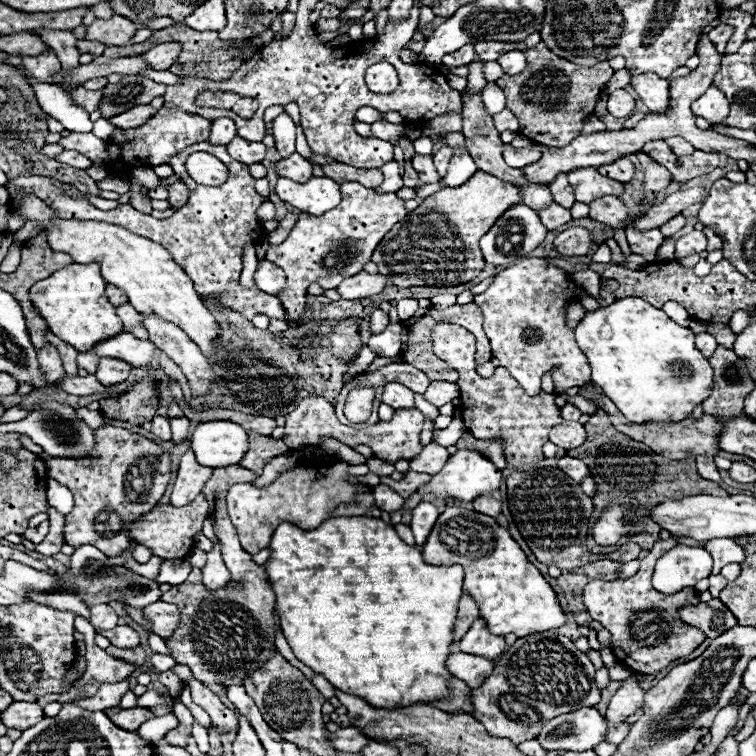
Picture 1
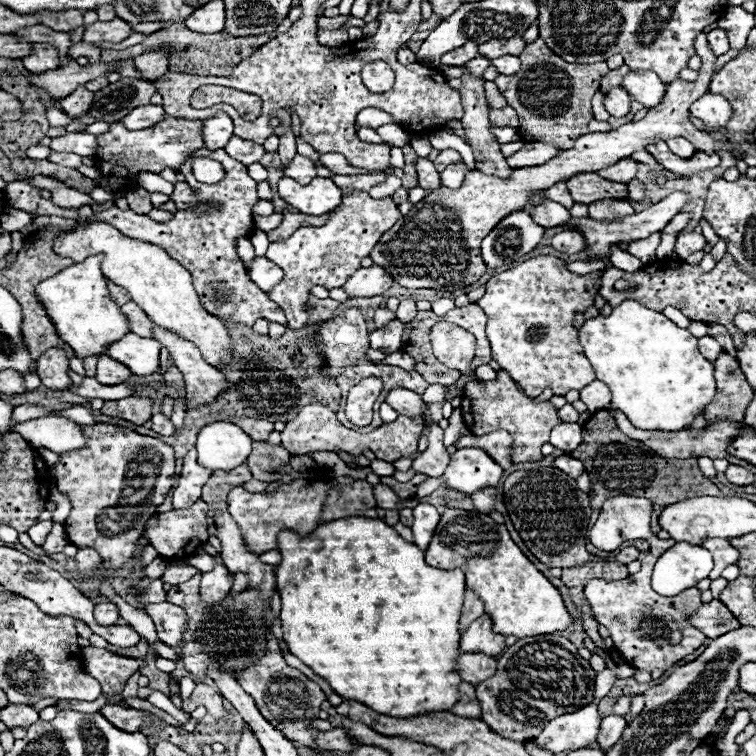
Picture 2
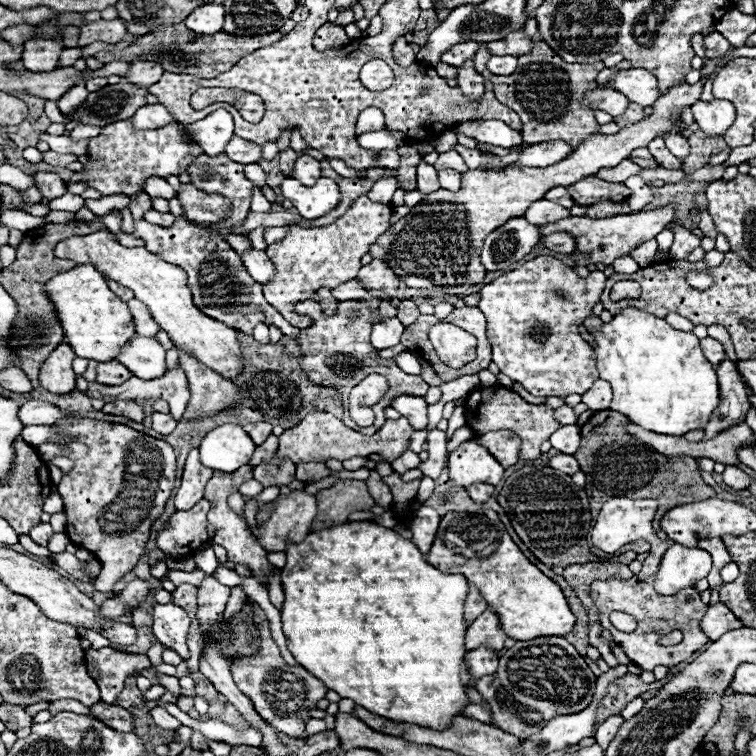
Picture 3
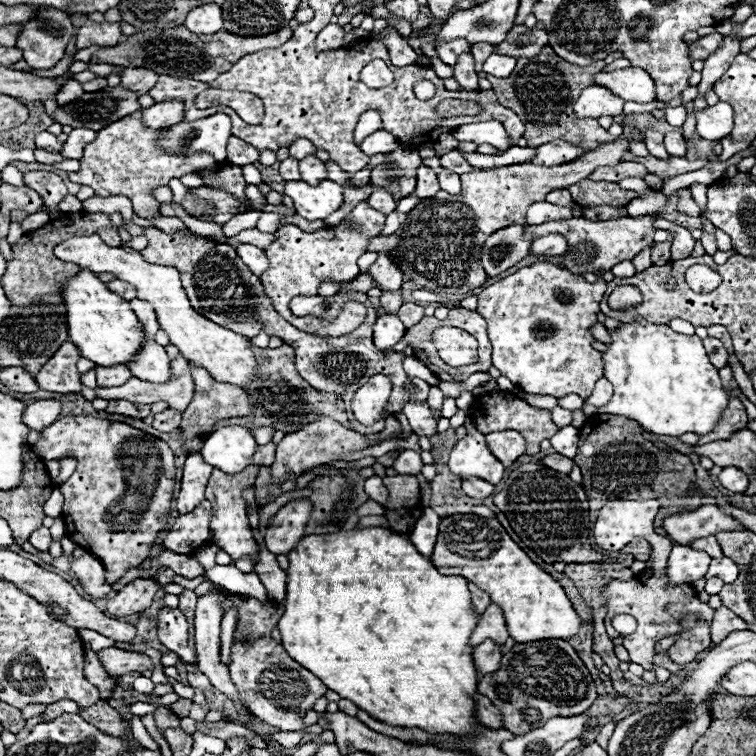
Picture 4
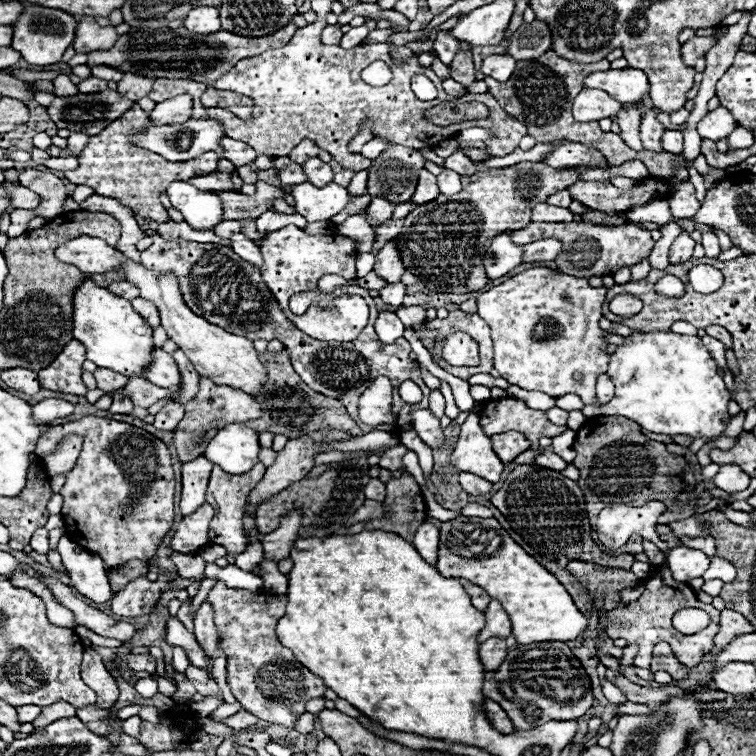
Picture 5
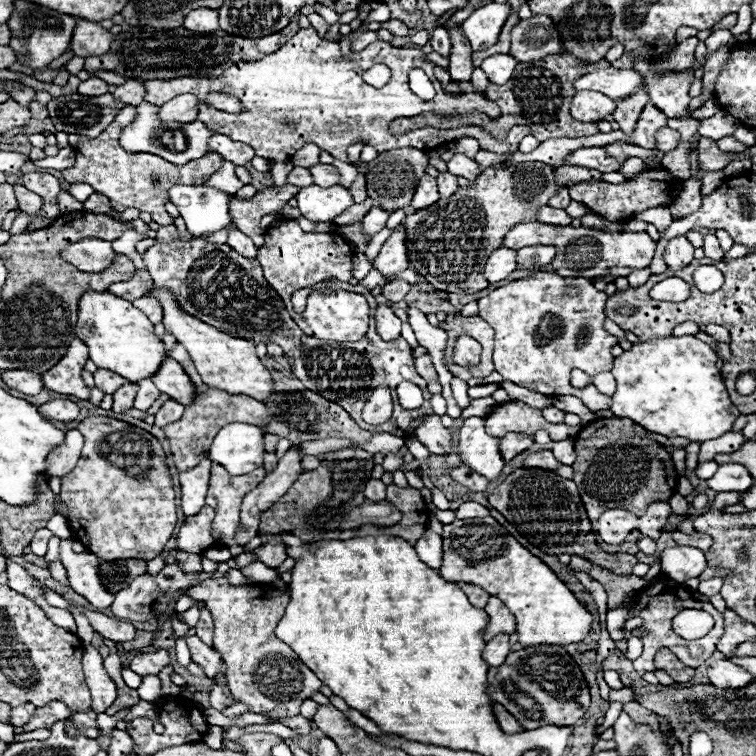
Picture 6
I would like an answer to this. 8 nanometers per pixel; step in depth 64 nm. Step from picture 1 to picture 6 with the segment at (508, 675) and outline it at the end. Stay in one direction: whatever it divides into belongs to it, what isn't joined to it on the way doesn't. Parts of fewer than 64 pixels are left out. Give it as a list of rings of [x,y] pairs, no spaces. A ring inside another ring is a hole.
[[[526,646],[508,654],[506,662],[488,672],[488,694],[494,702],[502,704],[516,720],[534,730],[540,726],[574,726],[590,706],[588,684],[562,646]]]

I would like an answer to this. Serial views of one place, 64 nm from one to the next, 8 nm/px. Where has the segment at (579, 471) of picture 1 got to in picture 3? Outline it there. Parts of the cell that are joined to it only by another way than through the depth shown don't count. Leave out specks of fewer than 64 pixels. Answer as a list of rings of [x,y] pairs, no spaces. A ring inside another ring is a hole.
[[[558,454],[558,456],[552,456],[550,458],[550,462],[548,462],[548,466],[552,466],[554,470],[560,470],[560,472],[564,472],[564,474],[574,474],[574,472],[578,472],[580,470],[580,466],[578,466],[578,462],[576,462],[576,458],[574,456],[568,456],[568,454]]]

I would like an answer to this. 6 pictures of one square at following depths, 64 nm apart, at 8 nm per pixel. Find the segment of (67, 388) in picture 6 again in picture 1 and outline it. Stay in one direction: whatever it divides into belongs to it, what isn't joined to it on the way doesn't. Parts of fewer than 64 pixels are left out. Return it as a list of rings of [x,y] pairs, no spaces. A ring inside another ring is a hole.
[[[44,346],[38,352],[38,364],[44,372],[44,380],[48,384],[60,384],[60,380],[66,376],[62,368],[62,358],[54,346]]]

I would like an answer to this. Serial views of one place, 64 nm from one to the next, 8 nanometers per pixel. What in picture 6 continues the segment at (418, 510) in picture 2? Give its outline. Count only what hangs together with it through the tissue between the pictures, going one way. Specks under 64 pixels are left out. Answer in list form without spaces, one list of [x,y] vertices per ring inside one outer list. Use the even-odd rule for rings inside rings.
[[[430,530],[424,532],[424,536],[416,542],[416,552],[424,564],[428,564],[432,570],[440,570],[442,562],[442,538]]]

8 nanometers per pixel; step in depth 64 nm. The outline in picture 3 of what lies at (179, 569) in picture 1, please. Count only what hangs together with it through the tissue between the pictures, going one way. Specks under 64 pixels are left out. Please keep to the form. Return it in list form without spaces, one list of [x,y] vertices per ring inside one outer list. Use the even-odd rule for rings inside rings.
[[[172,570],[168,574],[168,580],[172,580],[176,586],[180,586],[180,584],[200,586],[200,570],[194,570],[194,572],[178,572],[178,570]]]

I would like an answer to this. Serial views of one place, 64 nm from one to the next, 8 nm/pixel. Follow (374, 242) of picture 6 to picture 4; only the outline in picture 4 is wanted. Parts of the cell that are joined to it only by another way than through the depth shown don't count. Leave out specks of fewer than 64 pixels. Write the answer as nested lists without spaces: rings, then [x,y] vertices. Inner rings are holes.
[[[394,210],[394,212],[392,212],[386,217],[385,226],[381,234],[384,236],[393,234],[404,222],[406,216],[406,214],[402,214],[397,210]]]

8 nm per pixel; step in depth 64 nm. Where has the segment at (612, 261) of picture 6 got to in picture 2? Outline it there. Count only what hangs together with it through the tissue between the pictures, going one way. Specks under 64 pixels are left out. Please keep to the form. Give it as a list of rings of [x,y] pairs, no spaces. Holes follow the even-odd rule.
[[[674,192],[668,198],[664,198],[662,202],[632,214],[632,216],[624,216],[624,218],[616,218],[616,220],[592,220],[592,218],[570,218],[564,226],[570,226],[572,230],[582,232],[584,236],[584,252],[588,256],[588,260],[596,260],[596,258],[610,258],[612,246],[620,246],[620,244],[630,244],[634,240],[642,240],[648,238],[654,232],[662,232],[664,226],[682,210],[682,206],[688,202],[688,194],[684,192]]]

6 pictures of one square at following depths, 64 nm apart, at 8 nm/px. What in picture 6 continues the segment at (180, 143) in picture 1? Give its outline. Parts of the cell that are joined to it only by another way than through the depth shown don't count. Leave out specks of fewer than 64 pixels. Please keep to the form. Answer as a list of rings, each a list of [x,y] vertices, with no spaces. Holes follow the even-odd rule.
[[[126,106],[116,114],[114,122],[98,138],[80,136],[80,142],[76,146],[76,164],[72,168],[62,170],[62,176],[70,184],[90,184],[98,194],[104,194],[110,200],[116,212],[124,212],[126,208],[138,208],[142,212],[150,212],[152,220],[160,226],[168,226],[174,222],[166,212],[168,190],[176,184],[204,184],[214,172],[222,168],[222,160],[218,154],[208,154],[200,160],[188,162],[186,166],[174,166],[156,154],[130,154],[118,144],[118,134],[134,116],[136,108]]]

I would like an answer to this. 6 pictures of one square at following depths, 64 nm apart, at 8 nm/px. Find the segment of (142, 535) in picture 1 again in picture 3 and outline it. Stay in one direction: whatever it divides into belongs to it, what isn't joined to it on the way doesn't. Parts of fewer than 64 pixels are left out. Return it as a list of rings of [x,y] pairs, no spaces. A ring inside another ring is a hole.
[[[200,500],[194,508],[186,512],[176,512],[168,526],[156,536],[156,544],[162,552],[172,556],[190,554],[208,540],[206,514],[210,510],[208,500]]]

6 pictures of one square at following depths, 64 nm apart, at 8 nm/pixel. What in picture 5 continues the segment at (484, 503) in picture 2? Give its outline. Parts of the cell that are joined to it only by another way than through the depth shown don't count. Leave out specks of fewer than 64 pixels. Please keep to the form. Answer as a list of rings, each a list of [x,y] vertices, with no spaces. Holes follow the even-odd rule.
[[[458,472],[458,480],[462,484],[462,488],[472,494],[472,496],[482,496],[488,494],[492,490],[492,482],[476,476],[476,474],[468,474],[468,472]]]

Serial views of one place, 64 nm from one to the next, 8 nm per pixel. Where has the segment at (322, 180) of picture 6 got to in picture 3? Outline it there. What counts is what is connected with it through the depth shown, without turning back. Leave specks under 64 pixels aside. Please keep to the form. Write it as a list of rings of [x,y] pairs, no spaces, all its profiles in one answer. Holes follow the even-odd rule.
[[[300,156],[300,158],[296,160],[294,178],[300,180],[300,182],[304,182],[306,186],[312,186],[312,182],[316,182],[316,178],[322,178],[320,162],[314,160],[312,156]]]

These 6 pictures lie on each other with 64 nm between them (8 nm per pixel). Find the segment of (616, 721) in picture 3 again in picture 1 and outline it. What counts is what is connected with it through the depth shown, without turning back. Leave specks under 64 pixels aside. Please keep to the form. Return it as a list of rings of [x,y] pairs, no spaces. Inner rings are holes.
[[[606,722],[608,724],[608,730],[606,730],[606,742],[610,744],[620,744],[624,740],[624,736],[628,734],[630,730],[630,724],[628,722],[622,722],[622,724],[614,724],[614,722]]]

